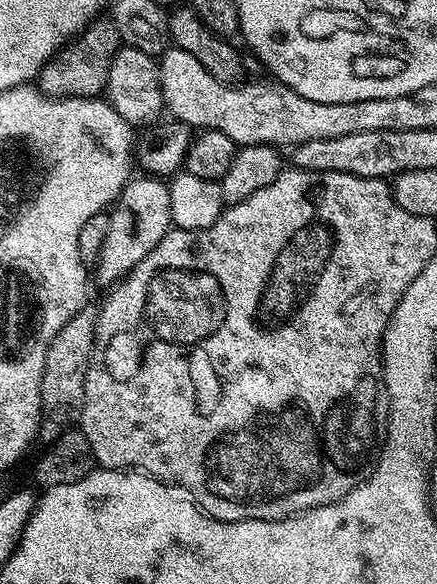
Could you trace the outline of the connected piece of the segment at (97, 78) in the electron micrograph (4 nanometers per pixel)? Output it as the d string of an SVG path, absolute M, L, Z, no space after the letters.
M98 18L69 43L62 46L37 73L36 87L48 96L100 97L106 91L105 83L111 70L111 58L122 47L117 25L109 18Z

